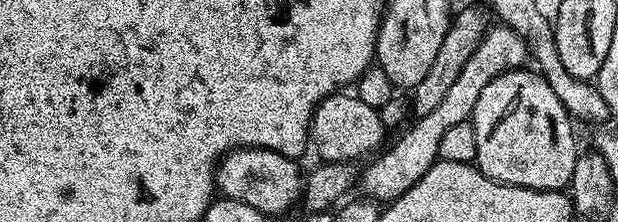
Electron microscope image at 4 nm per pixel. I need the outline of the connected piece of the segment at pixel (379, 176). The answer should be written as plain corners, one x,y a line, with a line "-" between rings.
503,24
493,25
486,32
482,44
474,48
470,60
466,60
466,66
459,73
458,80
454,80
453,86
446,91
446,96
438,103
438,108
434,108
434,112
429,114
419,115
415,119
416,123
413,121
392,147
389,145
383,153
371,159
373,162
368,168
366,166
361,169
359,189
364,189
361,191
367,197
387,204
414,188
414,184
418,184
418,180
422,180
422,176
426,176
426,172
438,160
438,143
442,141
442,135
453,124
462,124
471,119
474,104
478,104
478,96
482,96
482,88
486,88
490,80
507,70
521,69
529,58
528,43
521,34

